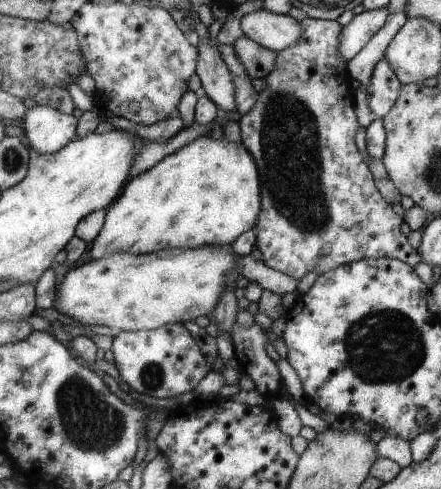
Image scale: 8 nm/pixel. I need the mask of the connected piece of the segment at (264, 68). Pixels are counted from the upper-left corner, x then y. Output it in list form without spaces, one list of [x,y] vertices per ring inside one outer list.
[[[247,36],[239,37],[233,47],[251,81],[265,78],[275,67],[277,52],[262,47]]]

